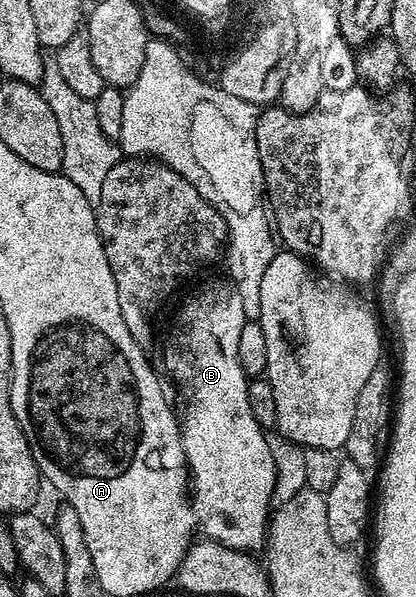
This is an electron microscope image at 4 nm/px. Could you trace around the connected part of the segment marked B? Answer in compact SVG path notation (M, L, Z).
M229 282L209 284L201 288L177 312L177 325L165 344L165 368L185 391L185 413L180 413L181 445L191 477L191 503L196 527L202 537L218 540L232 548L237 536L267 536L267 521L271 516L271 501L276 492L275 458L271 442L251 414L248 402L250 381L243 366L239 366L239 330L247 323L244 298Z

